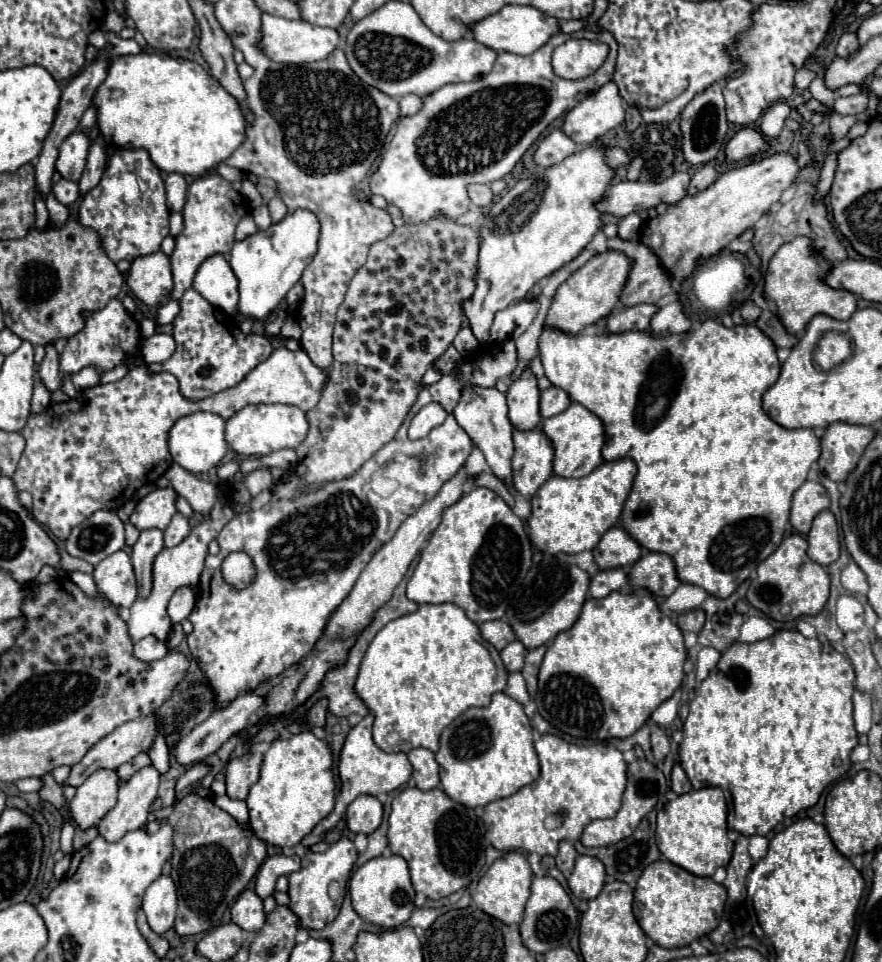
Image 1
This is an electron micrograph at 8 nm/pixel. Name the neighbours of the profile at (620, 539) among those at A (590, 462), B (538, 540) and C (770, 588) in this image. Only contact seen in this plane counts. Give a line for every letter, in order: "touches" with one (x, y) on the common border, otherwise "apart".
A: apart
B: touches (601, 536)
C: apart

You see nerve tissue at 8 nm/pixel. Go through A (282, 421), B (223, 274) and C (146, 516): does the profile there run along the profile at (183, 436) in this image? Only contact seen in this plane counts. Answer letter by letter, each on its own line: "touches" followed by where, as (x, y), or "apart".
A: touches (224, 435)
B: apart
C: apart

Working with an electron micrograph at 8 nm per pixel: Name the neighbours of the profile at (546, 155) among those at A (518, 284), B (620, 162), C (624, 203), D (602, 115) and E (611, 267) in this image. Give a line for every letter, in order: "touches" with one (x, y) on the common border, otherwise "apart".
A: touches (559, 162)
B: apart
C: apart
D: touches (569, 137)
E: apart

